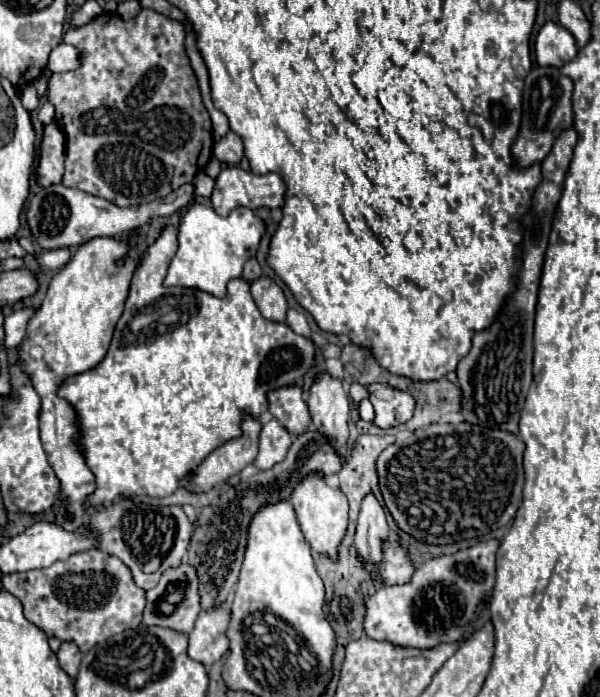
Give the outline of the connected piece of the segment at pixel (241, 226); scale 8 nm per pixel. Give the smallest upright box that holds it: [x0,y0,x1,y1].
[165,204,265,298]

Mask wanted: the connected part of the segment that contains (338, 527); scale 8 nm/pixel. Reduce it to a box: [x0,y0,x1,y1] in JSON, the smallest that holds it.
[291,476,347,562]

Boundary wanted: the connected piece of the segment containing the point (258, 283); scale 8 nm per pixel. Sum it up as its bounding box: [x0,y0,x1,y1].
[251,276,287,322]

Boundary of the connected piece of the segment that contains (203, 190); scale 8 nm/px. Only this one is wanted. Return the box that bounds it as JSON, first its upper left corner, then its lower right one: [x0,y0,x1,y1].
[193,172,215,198]

